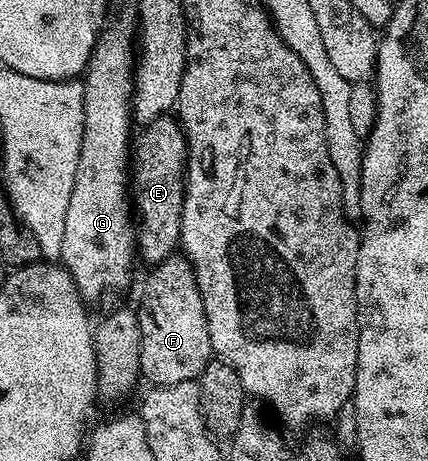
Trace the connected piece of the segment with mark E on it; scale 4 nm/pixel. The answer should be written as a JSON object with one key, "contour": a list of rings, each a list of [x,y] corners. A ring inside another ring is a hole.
{"contour":[[[173,115],[156,118],[132,144],[132,208],[136,213],[136,256],[146,266],[166,259],[179,247],[186,193],[186,134]]]}

